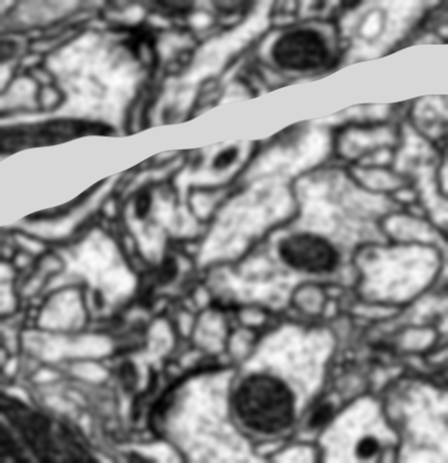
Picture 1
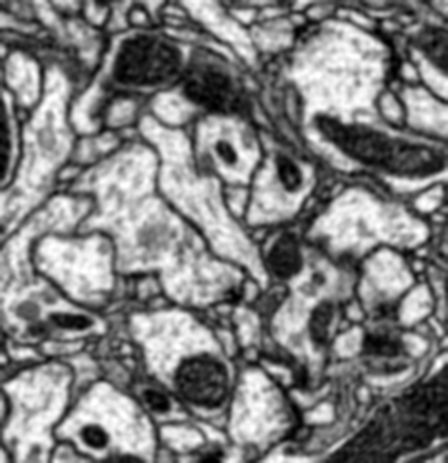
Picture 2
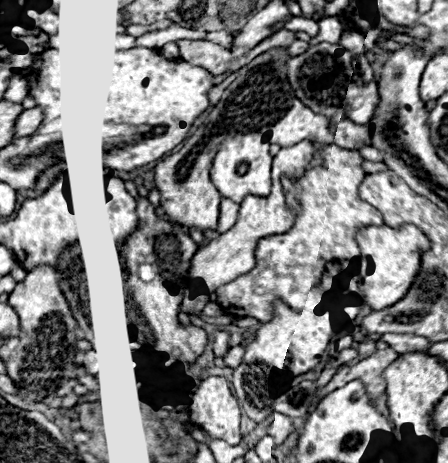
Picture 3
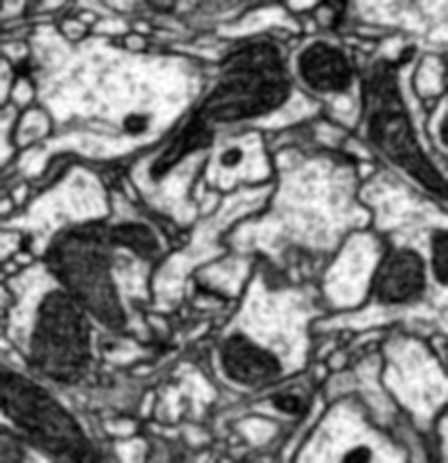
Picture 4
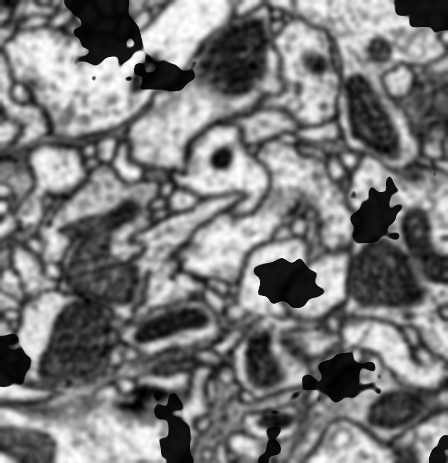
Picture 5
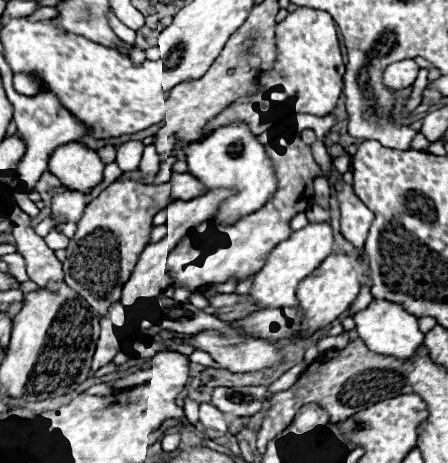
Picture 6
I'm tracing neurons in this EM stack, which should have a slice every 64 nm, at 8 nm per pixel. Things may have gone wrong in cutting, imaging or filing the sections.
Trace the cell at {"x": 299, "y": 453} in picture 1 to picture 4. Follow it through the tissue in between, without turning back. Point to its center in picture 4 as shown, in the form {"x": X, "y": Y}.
{"x": 261, "y": 431}

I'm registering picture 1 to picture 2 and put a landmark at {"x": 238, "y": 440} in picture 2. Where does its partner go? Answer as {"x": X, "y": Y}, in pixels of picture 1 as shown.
{"x": 224, "y": 448}

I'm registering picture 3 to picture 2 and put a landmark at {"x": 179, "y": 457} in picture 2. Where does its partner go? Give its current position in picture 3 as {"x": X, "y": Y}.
{"x": 285, "y": 449}

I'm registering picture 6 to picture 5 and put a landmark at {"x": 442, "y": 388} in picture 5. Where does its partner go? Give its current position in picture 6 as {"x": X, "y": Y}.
{"x": 418, "y": 367}

